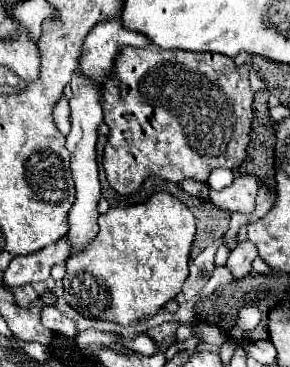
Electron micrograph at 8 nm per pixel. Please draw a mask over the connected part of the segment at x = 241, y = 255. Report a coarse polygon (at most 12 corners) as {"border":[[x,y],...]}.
{"border":[[246,241],[230,253],[226,269],[234,279],[252,271],[258,255],[256,247]]}

